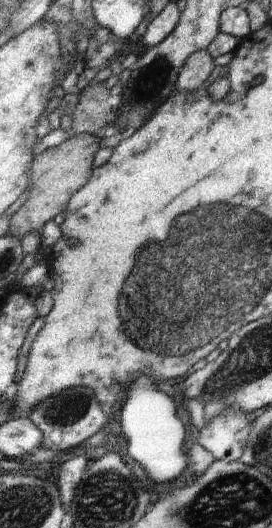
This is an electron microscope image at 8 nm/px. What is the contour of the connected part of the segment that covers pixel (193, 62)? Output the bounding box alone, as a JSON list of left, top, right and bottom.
[177,49,213,91]

